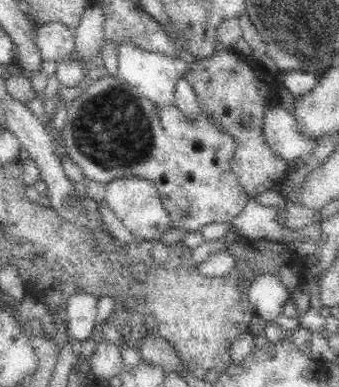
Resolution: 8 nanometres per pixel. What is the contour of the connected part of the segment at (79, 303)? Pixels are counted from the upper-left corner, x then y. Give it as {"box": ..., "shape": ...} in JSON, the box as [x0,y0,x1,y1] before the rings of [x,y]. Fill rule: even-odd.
{"box":[67,295,98,343],"shape":[[[74,295],[68,303],[67,317],[69,318],[68,334],[76,341],[88,343],[98,332],[98,303],[92,295]]]}

